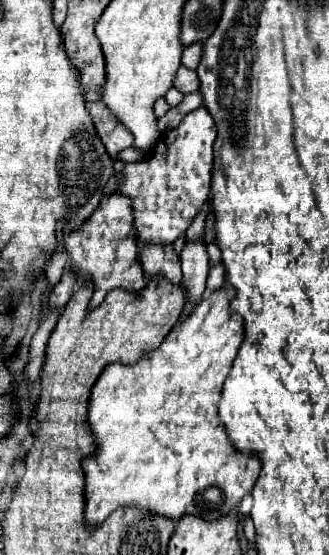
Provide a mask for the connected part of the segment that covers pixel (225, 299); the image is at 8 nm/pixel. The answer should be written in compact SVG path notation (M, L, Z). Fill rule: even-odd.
M222 287L220 291L214 291L214 293L206 293L204 299L198 303L198 307L168 333L168 337L162 341L160 349L152 351L148 357L144 357L142 361L138 361L132 367L118 365L118 363L108 365L106 371L98 377L98 381L92 389L90 401L88 401L88 419L86 419L86 425L88 425L88 429L94 437L94 455L88 455L88 457L82 459L82 469L84 469L84 475L86 475L86 481L84 481L84 501L86 501L84 517L86 517L88 525L92 525L92 527L100 525L100 523L104 523L104 519L108 519L108 515L112 515L114 511L124 509L124 507L134 507L134 509L146 511L150 515L160 515L160 517L170 519L174 523L180 521L184 515L206 515L206 521L216 521L216 519L228 515L244 499L244 495L248 495L252 491L252 487L254 487L254 483L260 475L260 461L256 457L250 459L250 457L238 455L238 451L228 441L224 425L220 425L220 419L218 419L218 401L220 401L222 383L224 383L226 375L230 373L230 367L236 359L236 351L238 351L238 347L242 343L242 337L244 337L242 319L228 311L228 305L230 305L232 297L234 297L234 291L228 289L228 287ZM212 487L222 493L220 501L208 501L206 493Z

